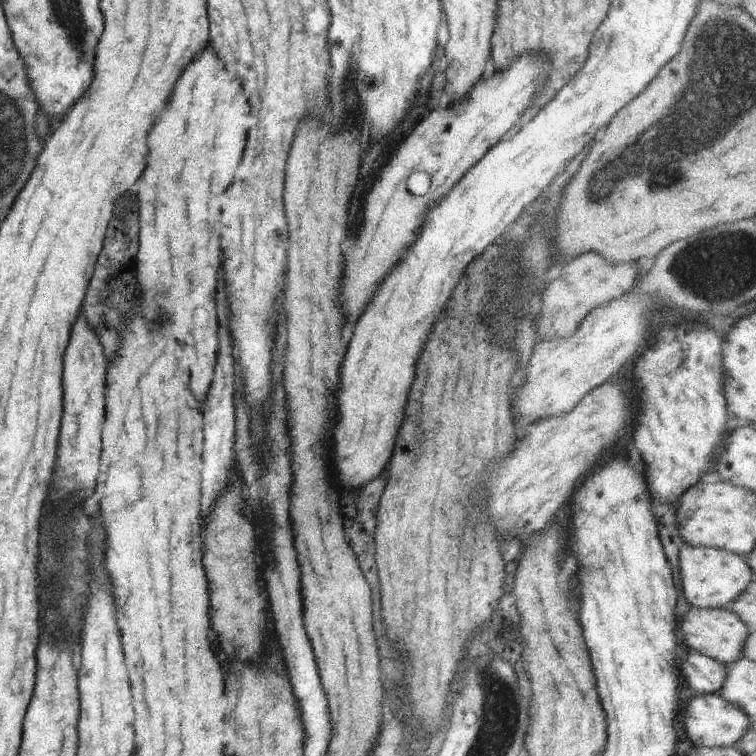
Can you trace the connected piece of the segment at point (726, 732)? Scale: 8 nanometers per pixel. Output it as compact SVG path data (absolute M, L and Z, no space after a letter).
M704 694L692 697L685 704L681 704L682 723L695 747L732 747L736 746L740 738L750 728L753 720L746 716L736 705L730 704L723 696Z

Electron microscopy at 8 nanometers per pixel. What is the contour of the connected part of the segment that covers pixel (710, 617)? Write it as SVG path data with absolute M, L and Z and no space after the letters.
M692 607L684 616L681 632L692 651L699 652L728 665L742 657L742 648L748 638L746 624L729 608L702 609Z

